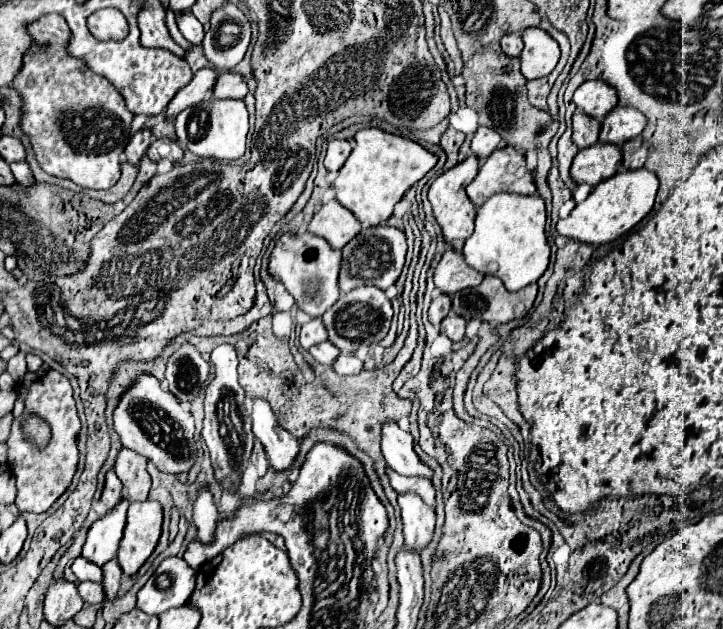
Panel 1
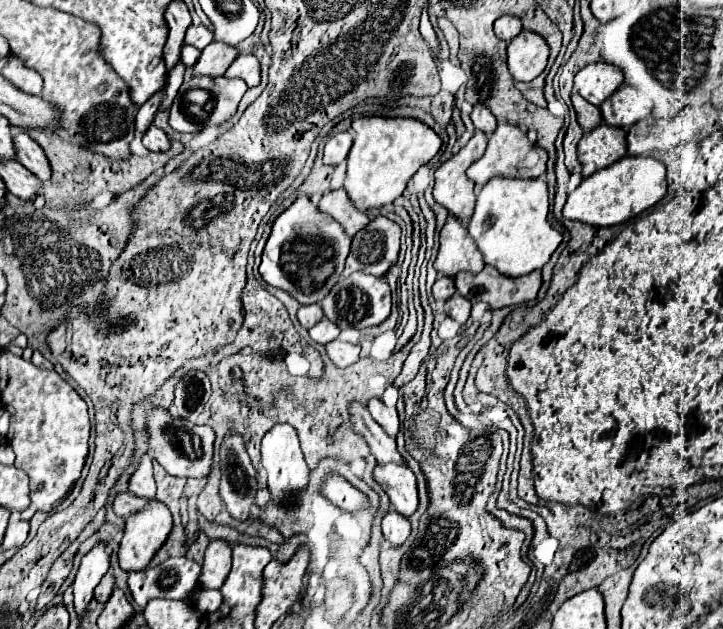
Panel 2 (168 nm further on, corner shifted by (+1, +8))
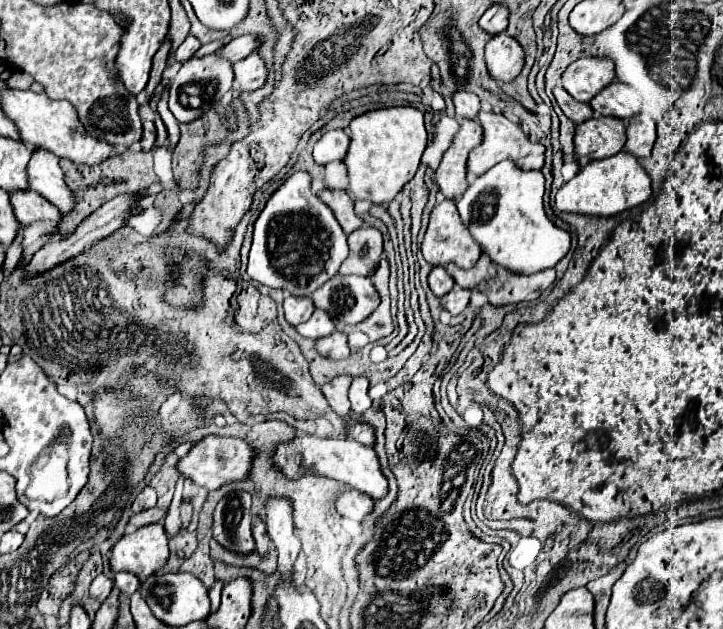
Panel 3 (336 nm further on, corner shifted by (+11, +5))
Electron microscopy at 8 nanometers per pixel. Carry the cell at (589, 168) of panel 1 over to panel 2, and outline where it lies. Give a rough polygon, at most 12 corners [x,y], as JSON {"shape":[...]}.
{"shape":[[605,124],[585,132],[577,160],[597,170],[625,154],[625,132]]}

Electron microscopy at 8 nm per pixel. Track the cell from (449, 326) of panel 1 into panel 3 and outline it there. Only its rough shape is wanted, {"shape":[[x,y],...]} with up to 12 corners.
{"shape":[[453,289],[441,303],[451,315],[469,305],[469,289]]}

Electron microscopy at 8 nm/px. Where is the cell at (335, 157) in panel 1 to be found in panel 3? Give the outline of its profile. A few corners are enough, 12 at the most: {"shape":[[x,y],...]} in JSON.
{"shape":[[327,131],[313,147],[319,165],[345,159],[349,135]]}

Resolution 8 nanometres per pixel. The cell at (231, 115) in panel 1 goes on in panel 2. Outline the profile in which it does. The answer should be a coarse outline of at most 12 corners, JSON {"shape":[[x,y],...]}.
{"shape":[[223,76],[185,78],[169,126],[201,132],[233,118],[247,86]]}

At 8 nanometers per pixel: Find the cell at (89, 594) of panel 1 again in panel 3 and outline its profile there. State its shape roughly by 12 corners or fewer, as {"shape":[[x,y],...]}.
{"shape":[[105,575],[93,579],[89,595],[97,601],[109,597],[113,581]]}

